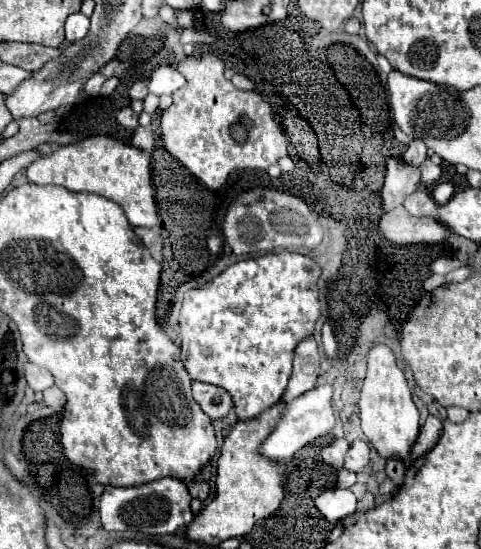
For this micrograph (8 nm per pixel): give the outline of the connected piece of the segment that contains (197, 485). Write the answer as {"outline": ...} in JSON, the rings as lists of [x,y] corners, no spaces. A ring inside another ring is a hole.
{"outline":[[[191,480],[189,482],[189,492],[193,498],[199,498],[199,500],[207,500],[209,498],[209,484],[205,480]]]}

